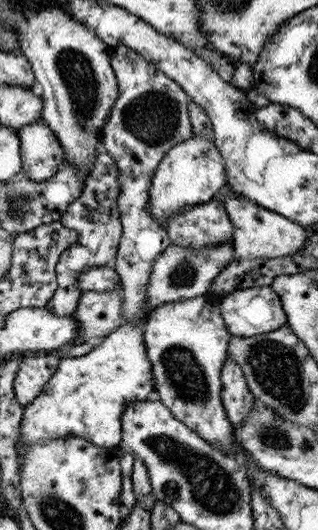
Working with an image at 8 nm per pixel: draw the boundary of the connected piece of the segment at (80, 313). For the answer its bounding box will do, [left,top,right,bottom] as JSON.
[67,282,122,347]

